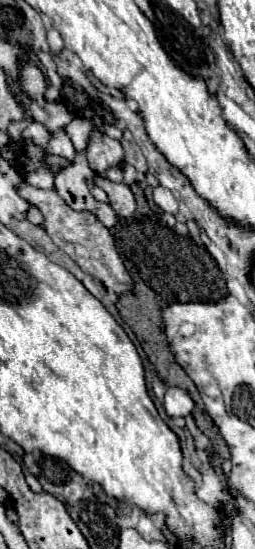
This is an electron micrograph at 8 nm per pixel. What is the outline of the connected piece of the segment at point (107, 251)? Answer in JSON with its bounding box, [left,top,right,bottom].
[17,182,133,294]

